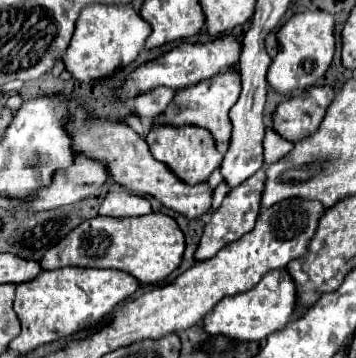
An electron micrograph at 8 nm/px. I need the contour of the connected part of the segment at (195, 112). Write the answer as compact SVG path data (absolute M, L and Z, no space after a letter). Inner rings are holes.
M229 69L225 73L213 75L213 79L205 79L193 87L187 87L185 91L177 91L177 99L173 101L173 107L165 115L159 115L155 123L167 123L167 125L199 125L211 131L215 143L227 143L231 135L231 123L229 123L229 109L237 103L241 95L241 75L235 69Z

